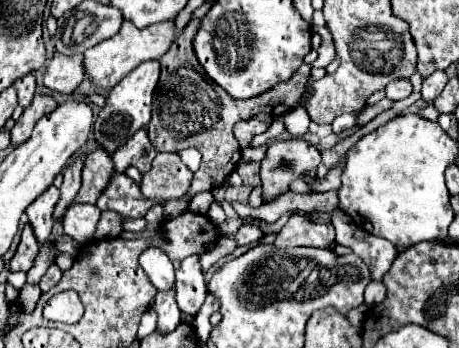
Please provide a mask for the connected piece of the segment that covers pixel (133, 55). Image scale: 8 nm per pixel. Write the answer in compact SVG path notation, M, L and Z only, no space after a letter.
M125 20L121 30L113 38L85 50L85 72L93 80L95 88L113 88L123 76L127 76L141 62L159 60L169 50L169 46L175 42L175 36L177 36L177 28L173 20L159 22L157 26L147 26L141 30L133 26L133 22Z

